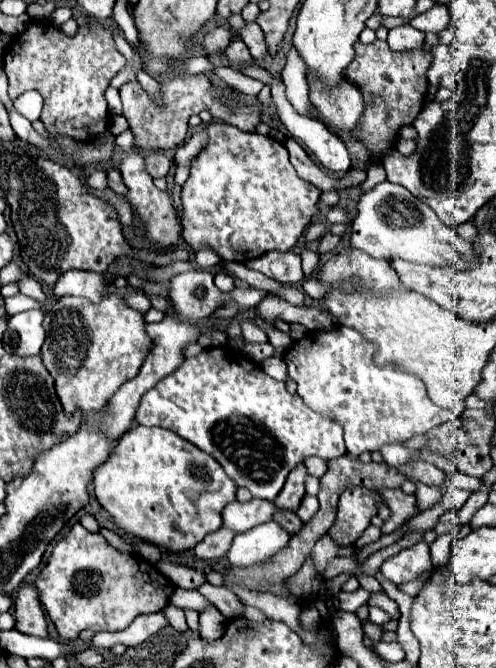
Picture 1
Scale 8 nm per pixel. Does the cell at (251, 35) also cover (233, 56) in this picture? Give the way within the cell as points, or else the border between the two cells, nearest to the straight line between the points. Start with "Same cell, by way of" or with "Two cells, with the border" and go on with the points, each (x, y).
Two cells, with the border (239, 41), (247, 45), (247, 48), (249, 48), (250, 50), (251, 56), (254, 58), (254, 63)

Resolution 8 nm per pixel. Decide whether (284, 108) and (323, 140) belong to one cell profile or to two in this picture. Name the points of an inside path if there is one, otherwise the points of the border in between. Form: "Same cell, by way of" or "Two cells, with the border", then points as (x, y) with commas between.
Same cell, by way of (302, 128)

